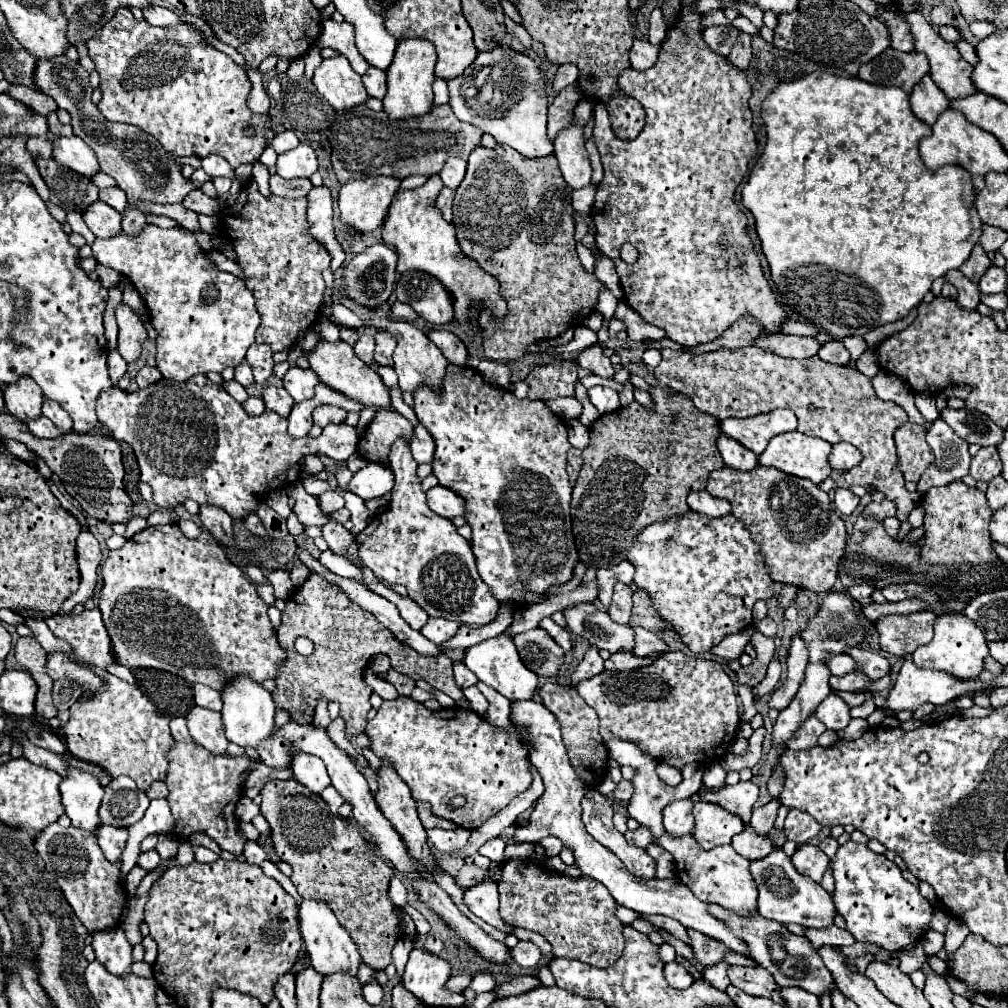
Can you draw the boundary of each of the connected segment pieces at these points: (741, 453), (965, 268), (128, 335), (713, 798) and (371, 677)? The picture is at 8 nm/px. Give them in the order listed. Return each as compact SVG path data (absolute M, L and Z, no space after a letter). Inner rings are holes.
M724 434L718 438L718 450L720 450L720 456L726 462L726 466L730 466L734 470L748 472L758 466L756 454L752 454L748 448L744 448L742 444L734 442L732 438L728 438Z
M976 244L974 250L972 250L972 254L970 254L970 258L968 258L958 270L960 270L968 280L978 282L978 278L982 278L982 274L988 270L990 264L992 264L992 262L990 262L990 258L986 256L984 248L982 248L980 244Z
M120 304L116 308L116 320L118 320L118 328L120 328L118 352L128 364L136 362L142 352L142 344L146 342L146 330L144 330L140 318L124 304Z
M738 782L736 786L726 786L720 792L700 792L700 796L704 802L724 806L730 814L740 814L740 818L744 818L744 826L748 826L752 806L758 798L758 786L754 782Z
M366 670L366 672L364 672L364 682L370 684L370 688L372 688L382 700L396 700L396 698L400 698L400 694L396 692L396 688L394 688L390 682L380 680L376 674L372 674L372 670Z

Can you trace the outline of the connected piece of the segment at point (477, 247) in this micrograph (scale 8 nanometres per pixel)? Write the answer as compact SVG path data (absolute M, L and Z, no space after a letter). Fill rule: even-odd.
M480 146L468 158L466 178L458 186L452 206L456 238L462 252L498 280L500 296L508 304L504 322L492 322L488 314L480 318L480 328L484 332L484 356L488 360L522 360L530 344L560 336L564 330L572 328L572 320L574 328L580 326L596 308L598 292L604 284L594 274L584 270L576 254L570 194L572 188L564 182L554 156L528 160L506 146L498 146L494 150Z

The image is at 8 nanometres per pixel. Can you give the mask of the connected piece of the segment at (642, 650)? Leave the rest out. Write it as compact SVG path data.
M632 627L635 635L633 653L639 658L654 657L670 652L669 646L657 635L640 627Z

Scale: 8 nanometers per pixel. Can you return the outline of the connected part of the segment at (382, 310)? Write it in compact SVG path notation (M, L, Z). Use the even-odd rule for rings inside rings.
M382 304L380 308L376 308L372 312L370 322L376 328L382 328L382 330L390 332L398 342L398 346L394 350L394 356L392 356L392 360L394 360L392 368L398 374L398 386L404 392L410 392L410 394L414 394L420 386L428 386L430 390L434 390L438 394L442 390L442 378L444 378L446 368L450 366L450 362L444 358L444 354L436 346L432 346L428 336L422 330L418 330L414 324L410 324L410 322L392 322L390 318L392 318L390 304Z

